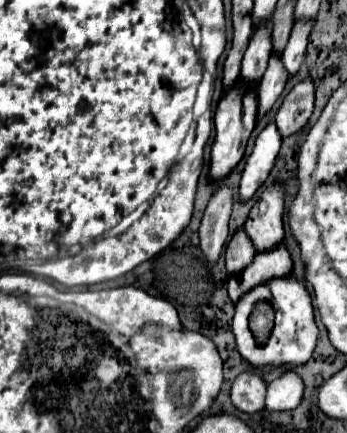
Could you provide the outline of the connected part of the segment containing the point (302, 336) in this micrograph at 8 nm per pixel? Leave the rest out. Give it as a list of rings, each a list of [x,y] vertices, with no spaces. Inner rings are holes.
[[[289,273],[285,279],[271,279],[269,283],[263,283],[261,287],[253,287],[249,295],[241,297],[241,303],[235,303],[235,317],[231,325],[235,339],[237,339],[237,349],[255,367],[265,367],[265,365],[303,365],[309,361],[315,349],[317,341],[317,325],[313,319],[313,305],[311,305],[311,295],[307,287],[293,275]],[[257,301],[269,301],[275,309],[275,327],[269,335],[267,341],[259,341],[253,331],[249,329],[249,315],[251,309]]]

